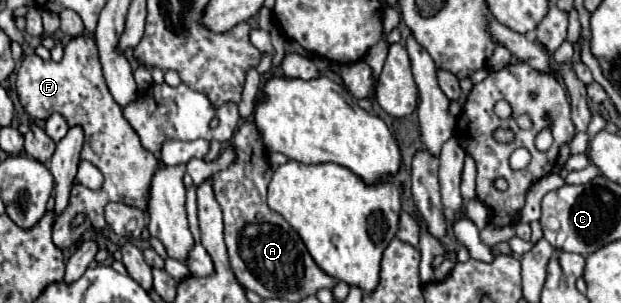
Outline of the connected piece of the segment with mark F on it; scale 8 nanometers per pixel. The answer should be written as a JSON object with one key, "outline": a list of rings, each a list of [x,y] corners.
{"outline":[[[79,35],[71,39],[65,47],[63,61],[43,61],[37,55],[29,55],[21,61],[19,73],[17,73],[17,95],[25,111],[35,119],[43,121],[51,113],[61,113],[69,125],[83,125],[85,129],[85,145],[81,151],[81,159],[91,161],[105,177],[103,187],[97,191],[91,191],[83,185],[73,185],[69,205],[65,211],[57,217],[57,225],[53,225],[53,241],[57,247],[67,249],[73,243],[79,243],[83,233],[79,227],[73,227],[73,219],[77,213],[85,213],[93,227],[101,227],[101,209],[109,201],[119,201],[131,207],[137,207],[145,211],[145,205],[149,201],[149,185],[151,177],[157,171],[157,159],[153,153],[149,153],[141,141],[135,129],[129,125],[129,121],[123,117],[121,107],[111,97],[107,83],[103,79],[101,63],[97,45],[91,37]]]}

